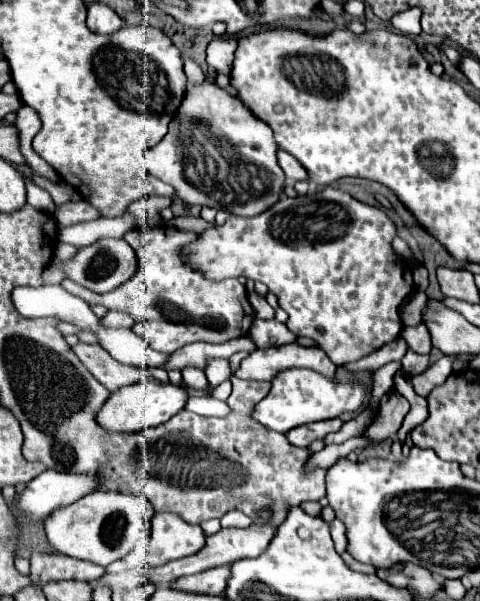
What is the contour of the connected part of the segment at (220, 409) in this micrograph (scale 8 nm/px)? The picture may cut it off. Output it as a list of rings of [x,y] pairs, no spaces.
[[[189,398],[185,404],[187,410],[201,416],[225,416],[229,414],[229,406],[217,398]]]

